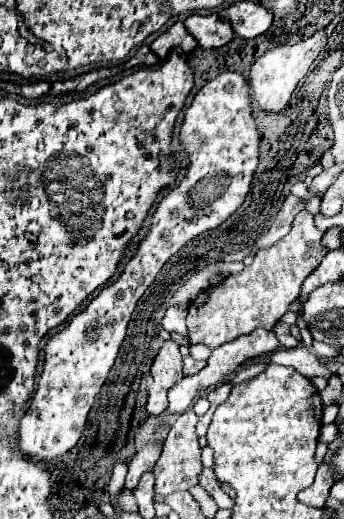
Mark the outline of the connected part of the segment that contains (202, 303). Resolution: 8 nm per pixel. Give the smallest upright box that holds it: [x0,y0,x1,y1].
[187,210,327,348]

